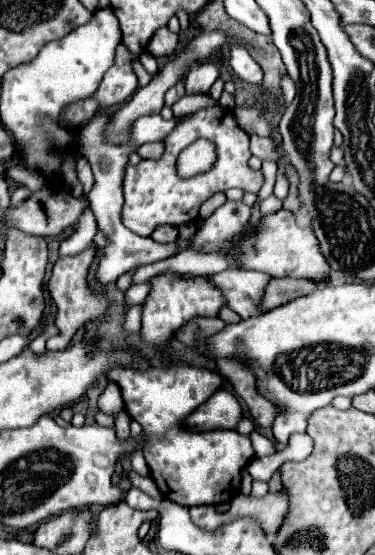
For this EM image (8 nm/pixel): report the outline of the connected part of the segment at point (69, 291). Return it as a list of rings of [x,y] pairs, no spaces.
[[[89,246],[87,250],[83,250],[77,256],[67,256],[67,258],[59,258],[51,270],[51,278],[47,282],[49,286],[49,294],[55,300],[57,306],[57,314],[55,314],[55,326],[59,328],[59,334],[47,340],[47,350],[55,352],[55,350],[65,350],[73,338],[73,334],[77,332],[77,328],[81,328],[87,320],[97,318],[105,312],[107,308],[107,298],[103,296],[93,296],[91,290],[87,288],[87,270],[91,266],[95,258],[95,246]]]

